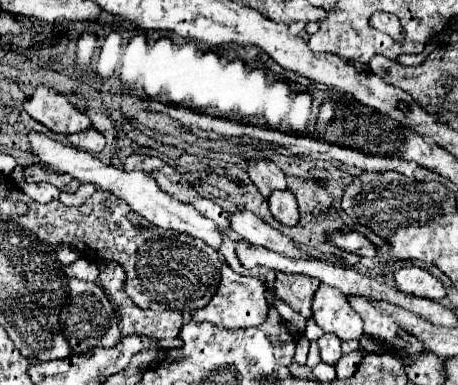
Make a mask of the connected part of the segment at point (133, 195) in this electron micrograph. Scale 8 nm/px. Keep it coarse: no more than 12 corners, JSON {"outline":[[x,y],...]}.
{"outline":[[28,133],[50,171],[124,199],[156,227],[220,247],[222,235],[148,173],[104,165],[92,153]]}

